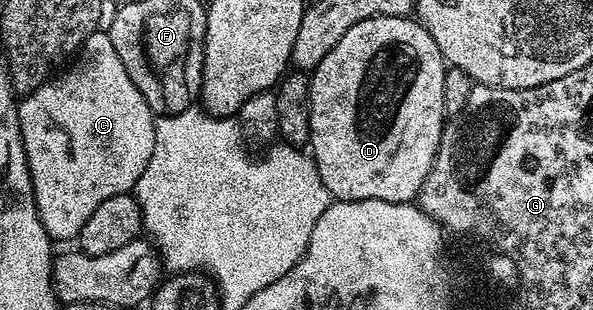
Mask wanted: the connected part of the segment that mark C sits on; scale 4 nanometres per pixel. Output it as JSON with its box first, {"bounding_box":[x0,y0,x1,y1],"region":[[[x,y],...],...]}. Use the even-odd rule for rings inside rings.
{"bounding_box":[18,30,156,242],"region":[[[104,30],[92,32],[90,38],[86,38],[86,42],[80,47],[78,55],[63,71],[45,80],[40,87],[27,93],[19,101],[18,122],[20,123],[22,142],[26,150],[26,162],[34,186],[34,198],[38,206],[40,221],[45,230],[48,231],[49,236],[56,242],[60,242],[60,240],[75,241],[80,235],[82,226],[86,226],[90,214],[94,214],[94,210],[98,210],[98,206],[102,206],[102,202],[106,202],[106,198],[131,193],[135,189],[138,178],[142,178],[142,170],[146,170],[146,162],[150,162],[150,154],[154,154],[154,134],[156,133],[154,114],[150,110],[146,98],[142,98],[138,86],[134,86],[134,82],[130,82],[130,74],[126,74],[126,66],[122,66],[122,58],[118,58],[118,50],[114,50],[114,42],[110,42],[107,31]]]}

